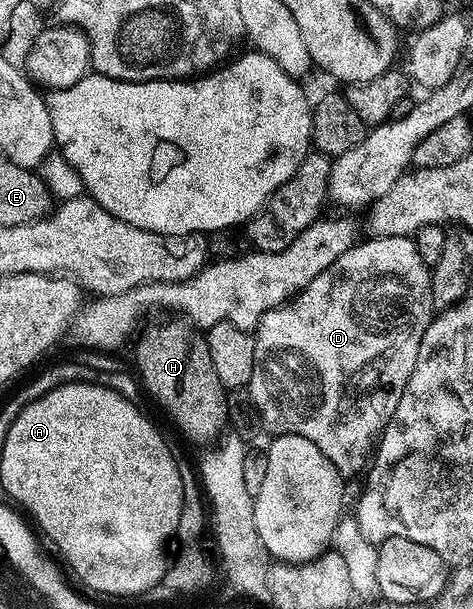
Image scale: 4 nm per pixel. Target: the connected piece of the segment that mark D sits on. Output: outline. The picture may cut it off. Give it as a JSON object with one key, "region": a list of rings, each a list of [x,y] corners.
{"region":[[[386,236],[385,238],[369,238],[357,241],[326,272],[314,276],[310,284],[300,291],[295,298],[291,299],[283,306],[266,312],[260,318],[254,331],[256,335],[256,347],[254,348],[254,376],[247,386],[247,390],[252,393],[254,404],[260,413],[260,420],[265,431],[269,430],[269,435],[297,434],[306,436],[310,444],[318,444],[322,456],[338,468],[341,478],[351,480],[364,465],[369,465],[370,455],[377,445],[378,439],[384,432],[384,426],[392,419],[394,408],[398,408],[398,400],[402,400],[402,392],[406,392],[406,384],[414,372],[414,364],[418,360],[418,348],[422,344],[422,336],[426,328],[431,324],[434,317],[434,307],[432,304],[432,271],[418,256],[418,248],[411,237]]]}

